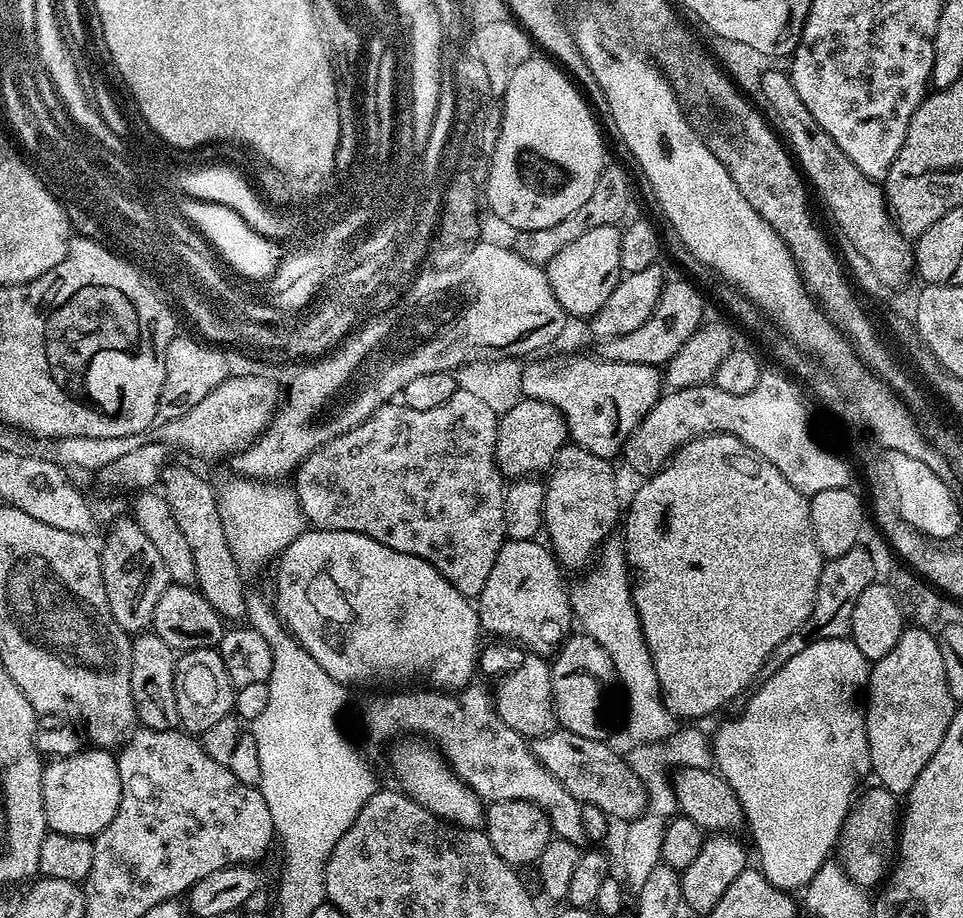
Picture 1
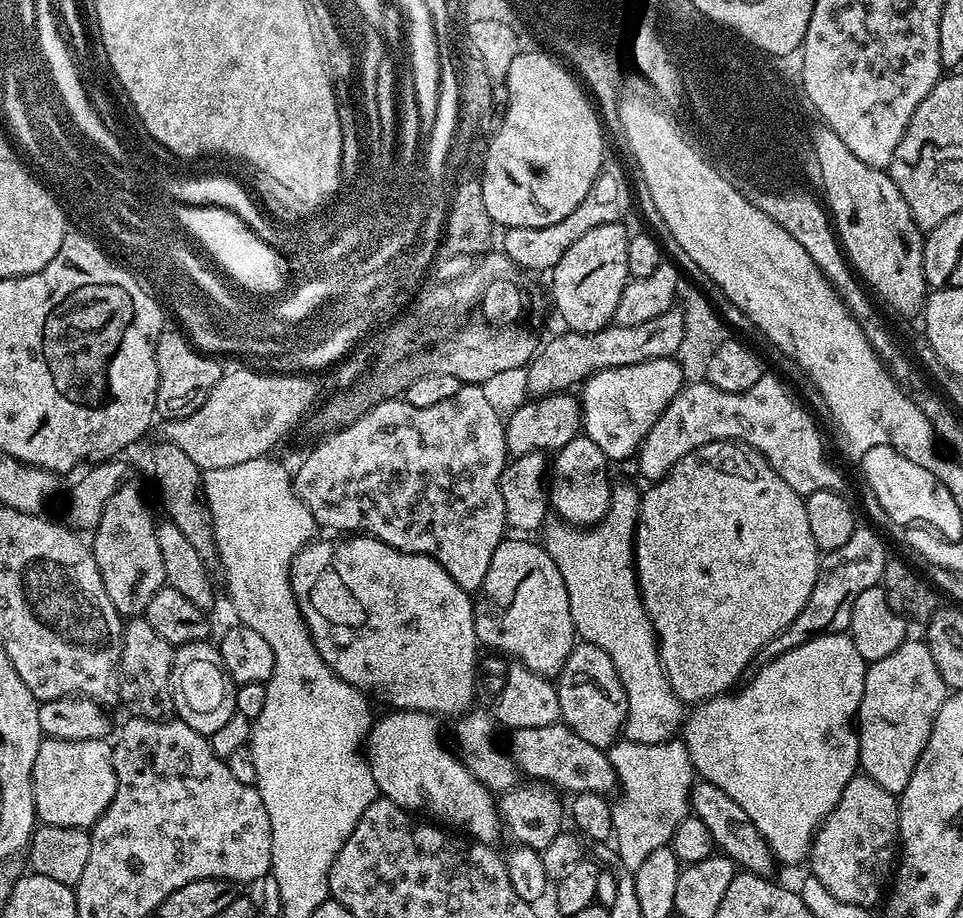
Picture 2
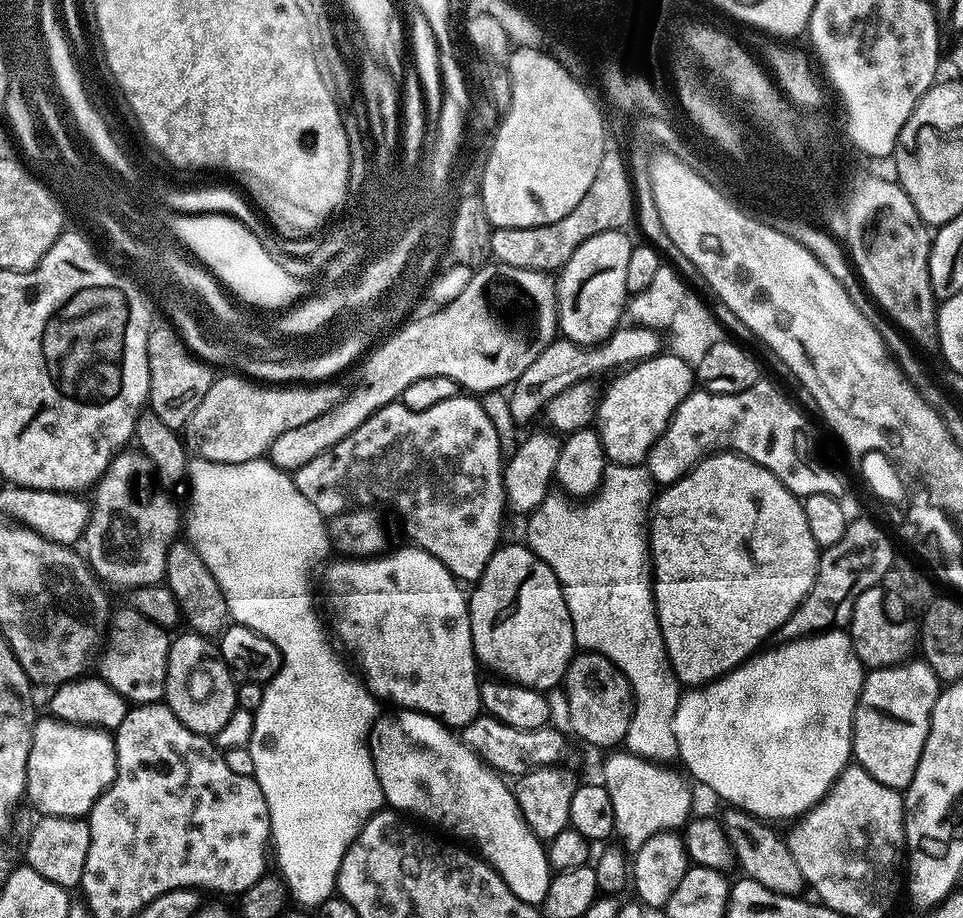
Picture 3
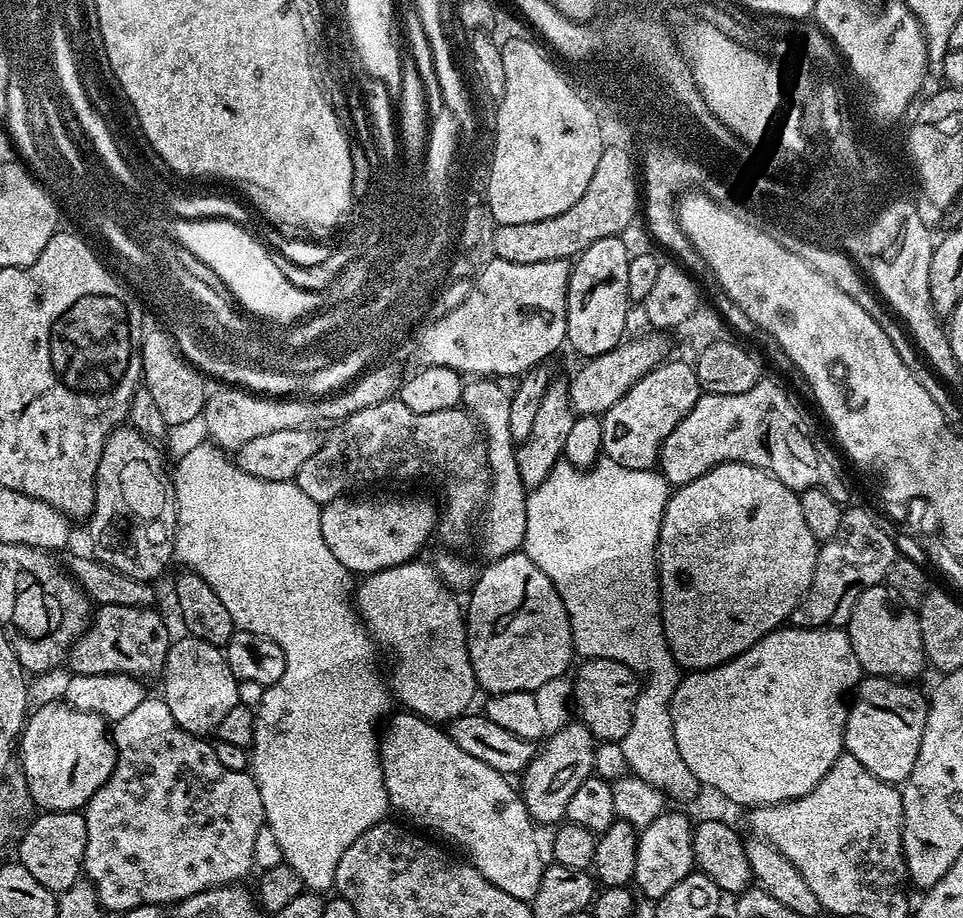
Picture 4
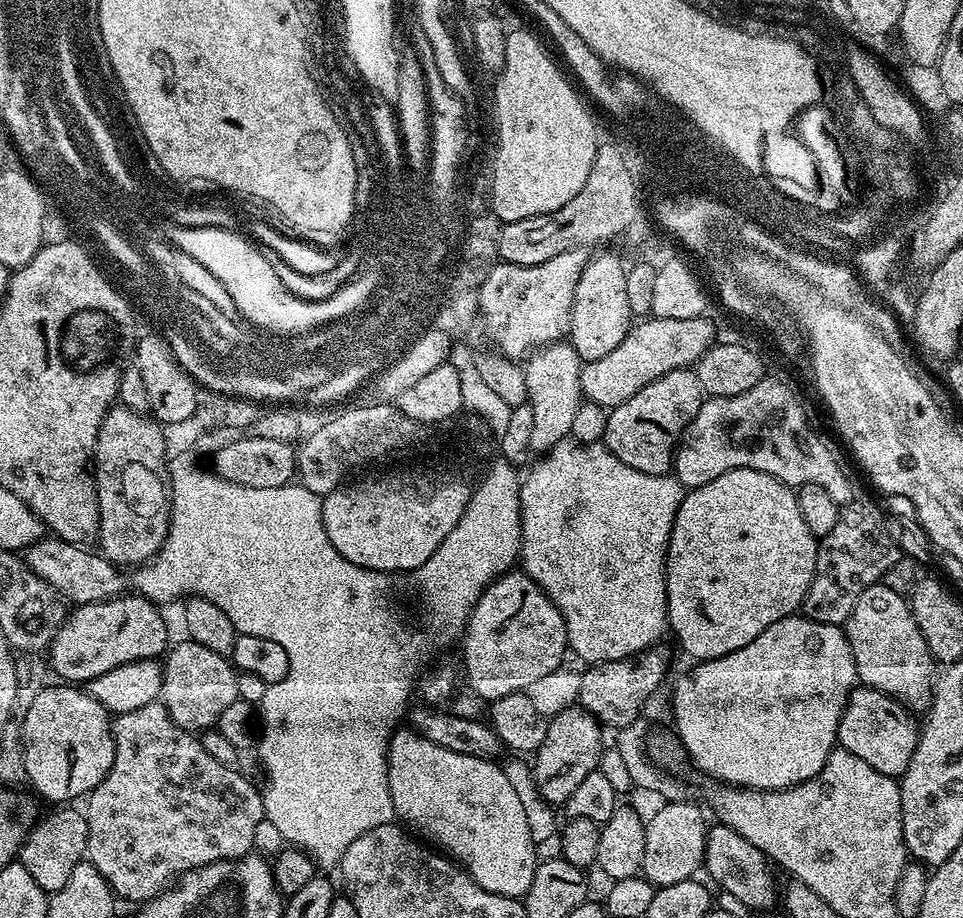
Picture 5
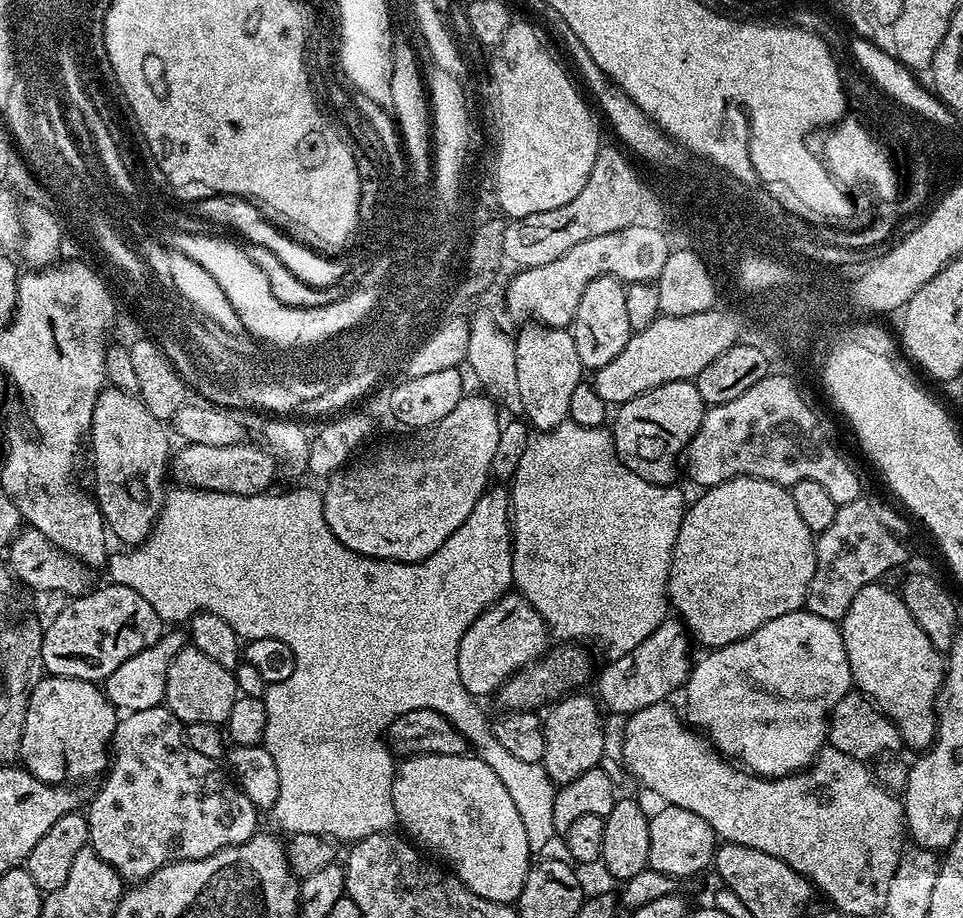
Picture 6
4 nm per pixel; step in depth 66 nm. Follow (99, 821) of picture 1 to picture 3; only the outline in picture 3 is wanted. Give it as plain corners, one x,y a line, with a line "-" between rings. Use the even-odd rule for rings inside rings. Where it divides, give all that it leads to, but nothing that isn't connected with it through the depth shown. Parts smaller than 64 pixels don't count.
55,718
47,719
37,719
32,731
24,787
27,803
32,803
40,816
87,817
94,802
98,802
100,795
110,787
112,779
116,777
116,741
113,733
103,728
87,728
81,724
67,724

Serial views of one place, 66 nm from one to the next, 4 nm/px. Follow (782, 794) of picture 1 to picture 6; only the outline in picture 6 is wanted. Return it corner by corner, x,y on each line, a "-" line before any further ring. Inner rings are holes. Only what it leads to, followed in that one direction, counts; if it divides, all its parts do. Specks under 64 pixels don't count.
807,610
782,614
782,618
770,618
770,622
758,626
758,630
754,630
746,638
742,638
738,642
730,642
730,646
705,651
703,654
705,656
701,660
699,657
693,663
692,670
688,674
688,682
682,689
682,695
688,699
687,719
703,733
708,743
721,756
739,762
747,771
755,772
757,776
790,776
793,772
807,769
815,760
816,753
825,747
829,714
834,710
834,706
838,706
838,702
842,702
845,694
853,691
854,688
850,662
846,658
846,646
842,642
839,623
835,620
818,618
818,614
810,614

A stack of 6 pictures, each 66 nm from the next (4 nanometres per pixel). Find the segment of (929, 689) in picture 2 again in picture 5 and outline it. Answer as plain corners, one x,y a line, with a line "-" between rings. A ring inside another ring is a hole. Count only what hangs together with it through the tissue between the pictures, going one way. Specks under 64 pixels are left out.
857,686
848,695
848,701
844,707
842,718
838,722
838,734
836,735
839,747
850,750
857,758
862,758
869,766
874,766
882,774
899,778
903,776
906,766
910,766
910,758
914,758
916,741
918,739
918,724
915,724
913,713
899,704
897,700
867,686

